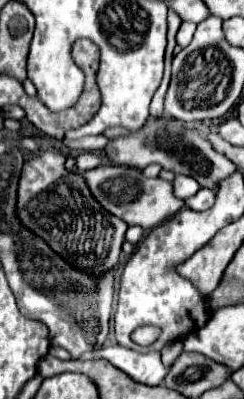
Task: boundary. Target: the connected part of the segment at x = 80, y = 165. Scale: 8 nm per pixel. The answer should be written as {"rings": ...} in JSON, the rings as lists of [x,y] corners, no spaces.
{"rings":[[[85,151],[85,153],[81,153],[81,155],[77,155],[77,169],[79,171],[89,171],[89,169],[95,169],[95,167],[99,167],[103,163],[103,159],[101,159],[101,155],[97,155],[97,153],[89,153],[89,151]]]}

